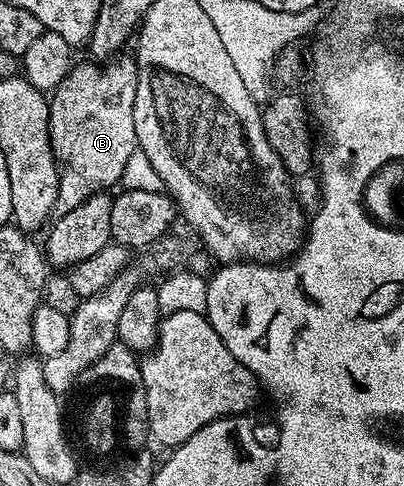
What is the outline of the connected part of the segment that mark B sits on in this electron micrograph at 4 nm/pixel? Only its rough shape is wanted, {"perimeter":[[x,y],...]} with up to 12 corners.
{"perimeter":[[138,63],[75,64],[53,90],[54,213],[121,182]]}

